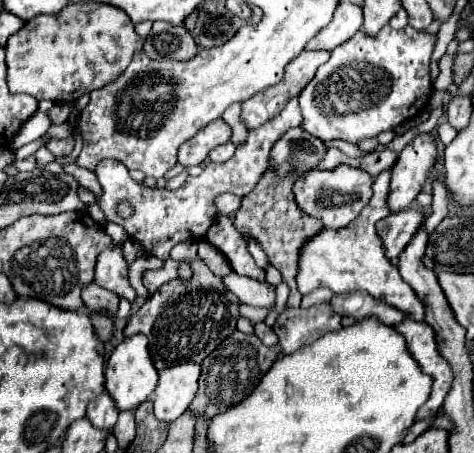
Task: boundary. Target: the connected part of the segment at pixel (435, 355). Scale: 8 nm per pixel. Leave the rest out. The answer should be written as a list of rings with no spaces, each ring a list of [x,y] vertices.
[[[408,319],[408,321],[394,325],[394,329],[406,337],[408,349],[410,349],[412,357],[420,363],[422,371],[434,377],[430,399],[426,401],[426,405],[422,405],[418,409],[416,419],[434,417],[438,413],[438,409],[442,407],[446,393],[450,393],[450,385],[454,381],[454,377],[450,373],[450,365],[446,365],[446,361],[442,361],[442,355],[438,353],[438,341],[434,341],[434,331],[430,329],[430,325],[426,325],[426,321]]]

